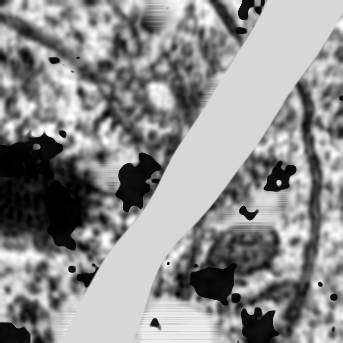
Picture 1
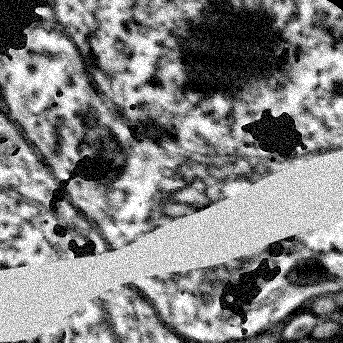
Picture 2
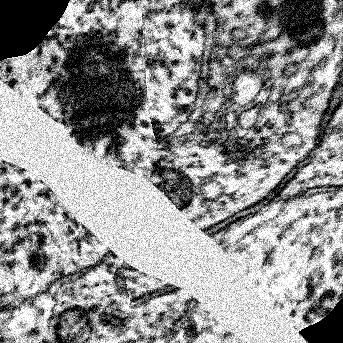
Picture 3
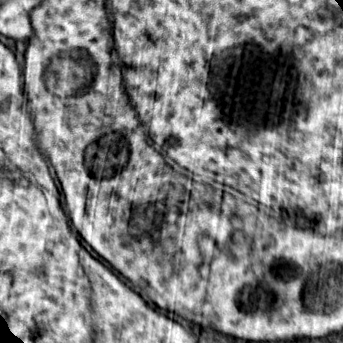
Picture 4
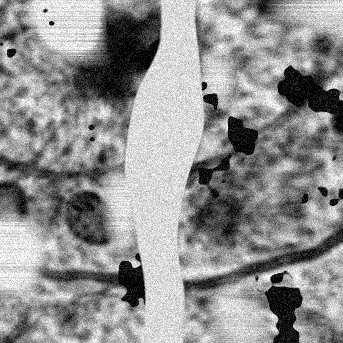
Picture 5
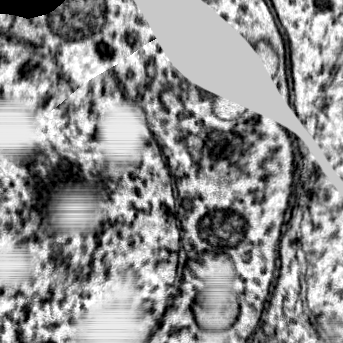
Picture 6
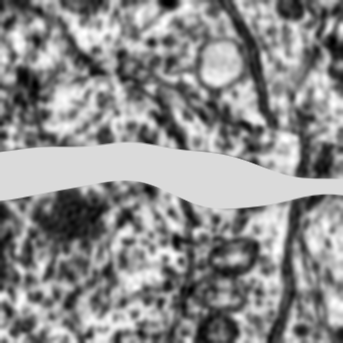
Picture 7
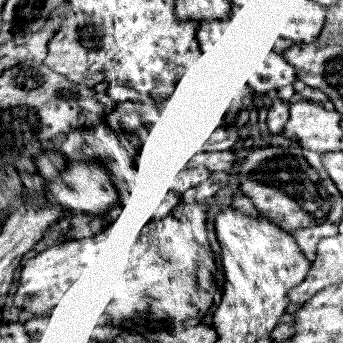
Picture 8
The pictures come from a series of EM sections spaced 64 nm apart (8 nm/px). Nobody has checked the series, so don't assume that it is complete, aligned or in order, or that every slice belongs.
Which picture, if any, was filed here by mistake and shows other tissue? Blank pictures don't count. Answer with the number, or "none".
8

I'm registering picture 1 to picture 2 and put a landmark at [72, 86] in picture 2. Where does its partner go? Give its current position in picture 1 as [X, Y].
[201, 302]

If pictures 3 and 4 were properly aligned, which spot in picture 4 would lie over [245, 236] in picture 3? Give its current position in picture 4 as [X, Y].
[51, 218]

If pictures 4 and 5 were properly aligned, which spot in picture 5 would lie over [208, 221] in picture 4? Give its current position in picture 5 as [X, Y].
[275, 171]

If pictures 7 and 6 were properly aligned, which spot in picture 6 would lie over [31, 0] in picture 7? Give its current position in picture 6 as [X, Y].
[20, 32]

